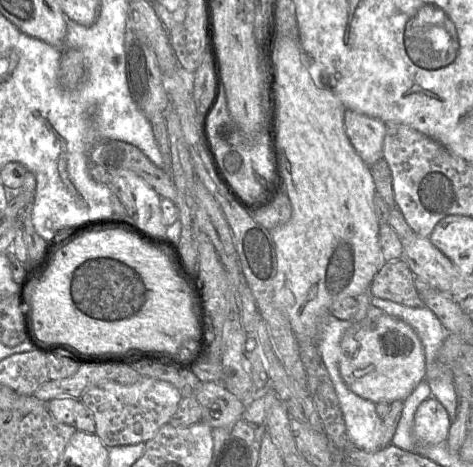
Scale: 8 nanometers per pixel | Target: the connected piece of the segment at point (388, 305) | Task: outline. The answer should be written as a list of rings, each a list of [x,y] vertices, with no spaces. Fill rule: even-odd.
[[[371,294],[371,304],[409,324],[418,334],[425,352],[426,365],[431,365],[437,358],[446,330],[438,317],[427,307],[405,306],[391,300],[378,298]]]

